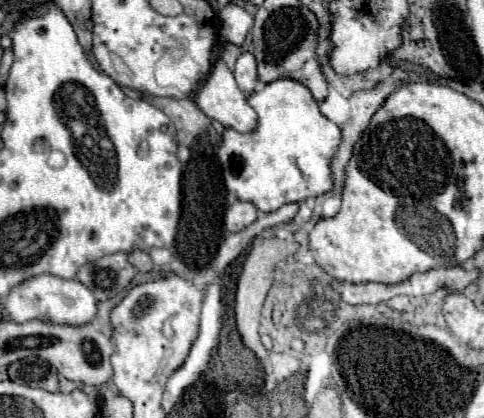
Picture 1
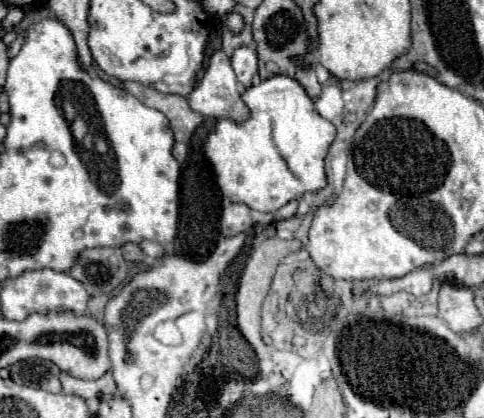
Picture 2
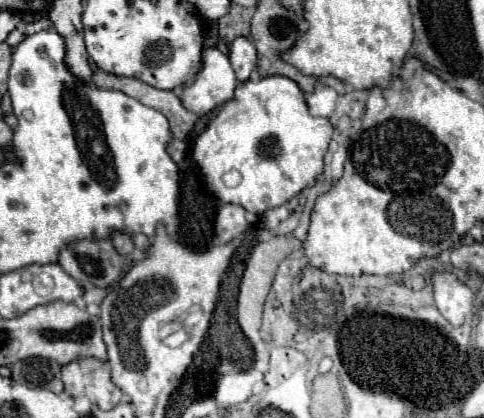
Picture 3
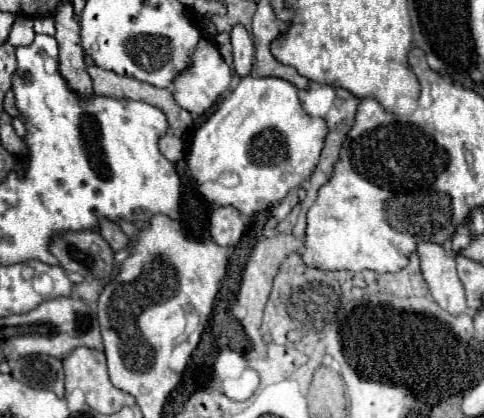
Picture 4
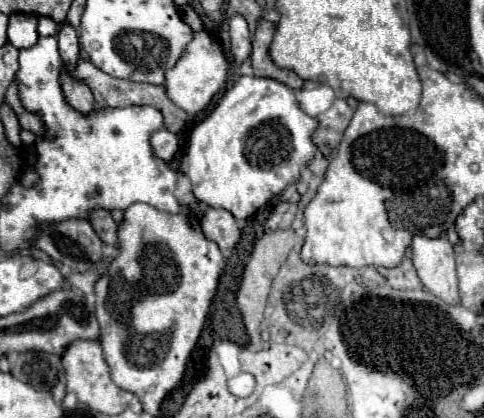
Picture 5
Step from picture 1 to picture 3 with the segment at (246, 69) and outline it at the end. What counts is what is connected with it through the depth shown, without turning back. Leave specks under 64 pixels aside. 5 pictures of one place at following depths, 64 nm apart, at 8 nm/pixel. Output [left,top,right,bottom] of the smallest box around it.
[230,36,257,82]

